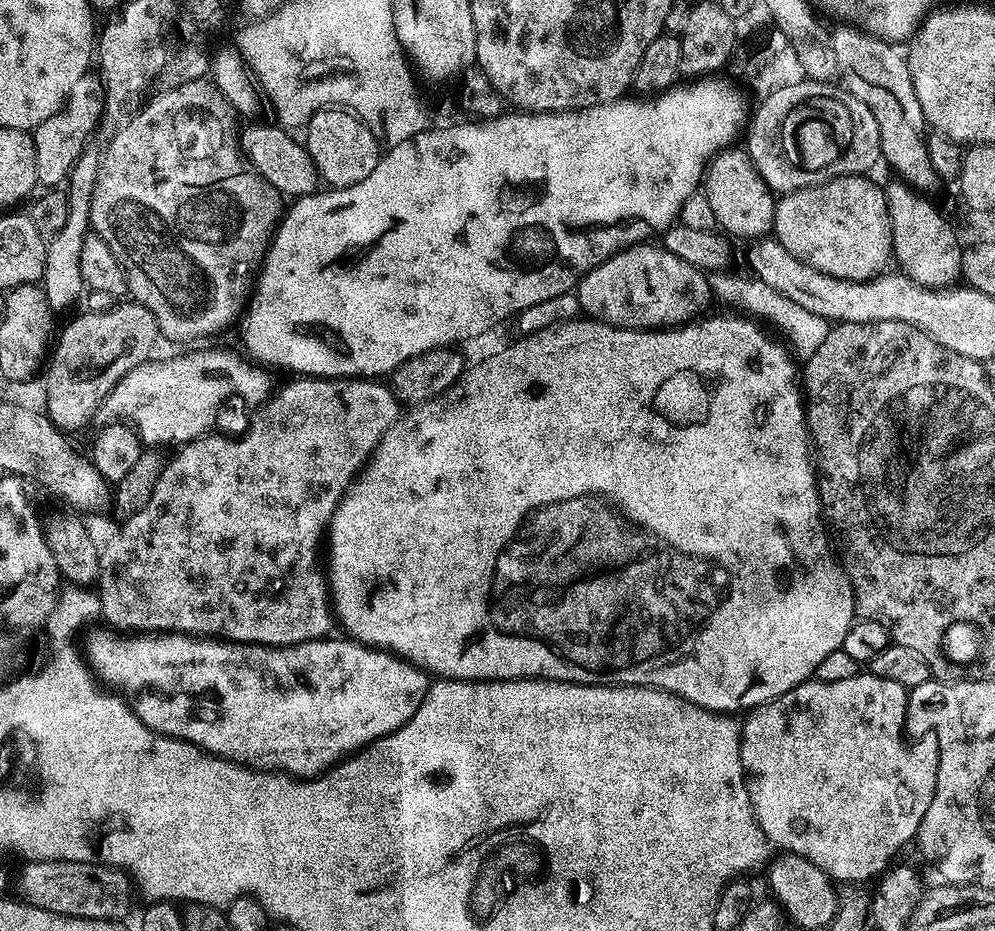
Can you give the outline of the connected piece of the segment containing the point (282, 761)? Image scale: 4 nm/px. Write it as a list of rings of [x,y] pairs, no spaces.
[[[103,627],[94,629],[88,636],[87,667],[91,669],[101,685],[115,690],[125,700],[131,702],[136,717],[148,729],[161,736],[173,736],[175,740],[190,742],[203,752],[210,752],[214,756],[222,757],[223,760],[233,760],[234,763],[242,764],[245,768],[254,768],[261,772],[282,772],[293,778],[323,776],[328,769],[335,768],[341,760],[347,760],[349,756],[359,752],[367,744],[388,736],[406,722],[410,722],[418,706],[422,706],[422,698],[426,698],[430,683],[429,673],[411,664],[410,661],[393,656],[386,650],[369,648],[367,644],[360,644],[351,638],[343,638],[344,640],[321,638],[275,648],[269,644],[243,644],[237,640],[194,636],[187,632],[158,631],[155,634],[121,634],[111,627]]]

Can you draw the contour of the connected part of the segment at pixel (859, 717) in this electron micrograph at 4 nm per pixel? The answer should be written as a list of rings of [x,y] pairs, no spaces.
[[[864,670],[861,671],[860,675],[854,678],[845,678],[843,682],[822,682],[815,678],[806,681],[804,684],[799,684],[794,686],[794,690],[790,690],[786,694],[782,694],[778,698],[774,698],[770,702],[765,704],[760,704],[758,707],[751,709],[743,717],[742,727],[740,730],[740,757],[742,758],[742,766],[744,767],[744,775],[748,781],[748,794],[750,796],[750,802],[752,803],[752,809],[756,815],[756,821],[758,826],[762,826],[762,830],[766,834],[766,838],[773,846],[777,849],[783,850],[785,853],[801,856],[806,858],[810,862],[814,862],[814,866],[818,866],[818,870],[822,870],[827,874],[828,879],[836,882],[840,880],[845,880],[848,884],[856,884],[859,880],[868,880],[873,876],[873,878],[879,877],[881,873],[885,871],[893,863],[892,860],[896,856],[896,851],[899,850],[903,844],[913,843],[916,840],[916,832],[920,829],[920,823],[922,818],[926,814],[927,808],[930,806],[930,798],[934,798],[934,786],[936,785],[936,779],[938,778],[938,758],[940,757],[940,751],[938,750],[938,738],[936,733],[931,730],[924,730],[919,733],[920,740],[916,740],[913,744],[907,744],[904,741],[904,728],[906,729],[906,709],[908,707],[908,692],[902,686],[898,686],[898,682],[890,682],[887,678],[878,678],[872,675],[871,672]]]

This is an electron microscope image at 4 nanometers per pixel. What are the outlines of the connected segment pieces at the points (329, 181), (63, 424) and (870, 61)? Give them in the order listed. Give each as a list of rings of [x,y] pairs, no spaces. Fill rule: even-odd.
[[[319,108],[306,125],[306,147],[321,181],[328,188],[349,188],[378,166],[382,145],[375,134],[347,108]]]
[[[120,302],[105,312],[81,312],[81,316],[74,317],[61,332],[59,329],[46,368],[46,415],[65,434],[73,434],[86,427],[95,418],[96,411],[105,407],[108,395],[114,386],[118,386],[120,379],[134,366],[153,359],[156,340],[161,339],[154,314],[141,304]]]
[[[844,30],[848,32],[832,32],[830,43],[834,50],[835,57],[838,58],[838,70],[840,71],[839,83],[842,85],[845,92],[854,94],[854,98],[858,98],[858,102],[863,102],[866,106],[870,106],[870,110],[874,114],[874,118],[878,122],[878,138],[880,139],[880,154],[883,163],[889,164],[894,171],[897,172],[899,179],[907,184],[910,188],[915,188],[921,194],[932,194],[936,187],[941,183],[938,174],[934,174],[934,166],[930,166],[930,154],[928,153],[928,141],[926,139],[926,125],[924,123],[924,115],[922,114],[922,106],[918,106],[918,94],[914,94],[914,82],[910,74],[910,66],[908,65],[908,53],[899,43],[882,40],[875,36],[861,34],[856,30]]]

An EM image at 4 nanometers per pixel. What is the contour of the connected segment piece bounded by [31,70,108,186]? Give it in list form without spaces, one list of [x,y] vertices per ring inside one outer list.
[[[89,70],[74,82],[66,102],[46,122],[33,128],[32,141],[34,142],[34,174],[36,183],[40,186],[60,186],[68,179],[74,165],[81,156],[85,155],[88,139],[92,131],[100,124],[100,119],[106,113],[108,92],[104,89],[103,79],[95,71]]]

